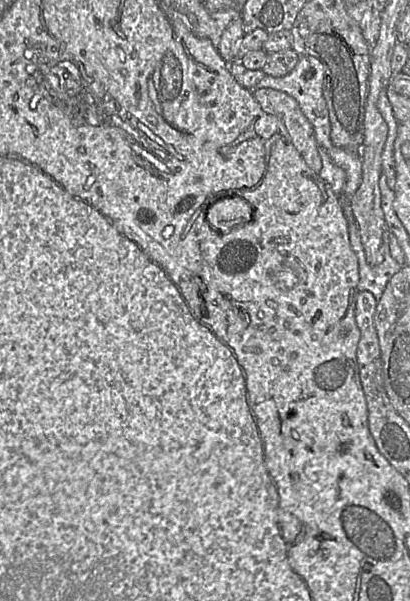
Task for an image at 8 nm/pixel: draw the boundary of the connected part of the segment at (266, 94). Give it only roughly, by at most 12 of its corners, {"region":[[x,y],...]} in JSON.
{"region":[[256,89],[265,112],[283,121],[295,148],[315,168],[321,149],[297,101],[282,91]]}

